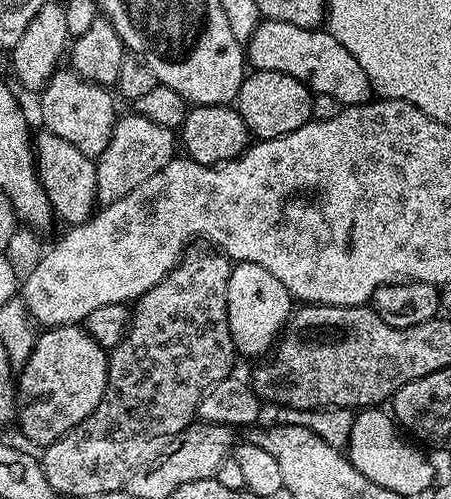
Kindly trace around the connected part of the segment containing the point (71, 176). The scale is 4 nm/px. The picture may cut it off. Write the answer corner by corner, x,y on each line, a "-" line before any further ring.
40,131
34,137
34,152
36,154
36,175
39,177
42,187
48,196
48,202
52,205
53,214
57,218
60,217
65,221
65,226
83,225
89,217
92,216
97,208
96,200
96,163
95,160
86,155
82,155
82,151
78,151
78,147
71,146
66,143
66,139
58,139
58,135
47,131

